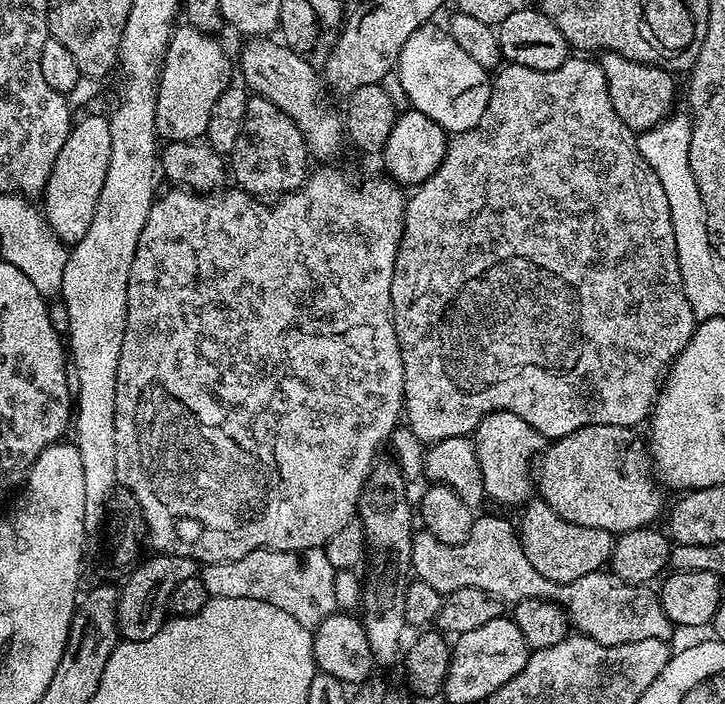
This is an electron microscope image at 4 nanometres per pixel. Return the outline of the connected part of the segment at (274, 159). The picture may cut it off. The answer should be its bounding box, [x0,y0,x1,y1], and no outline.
[230,94,310,198]

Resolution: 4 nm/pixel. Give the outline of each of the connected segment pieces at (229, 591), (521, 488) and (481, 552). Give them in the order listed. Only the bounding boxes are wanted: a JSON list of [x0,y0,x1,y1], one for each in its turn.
[[200,548,337,630],[474,412,546,504],[412,516,674,646]]

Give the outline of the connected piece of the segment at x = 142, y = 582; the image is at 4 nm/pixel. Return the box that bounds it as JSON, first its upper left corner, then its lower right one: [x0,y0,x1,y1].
[116,554,198,640]

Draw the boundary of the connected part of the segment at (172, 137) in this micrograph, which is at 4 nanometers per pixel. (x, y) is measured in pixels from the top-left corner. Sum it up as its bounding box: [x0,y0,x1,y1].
[156,24,230,143]

